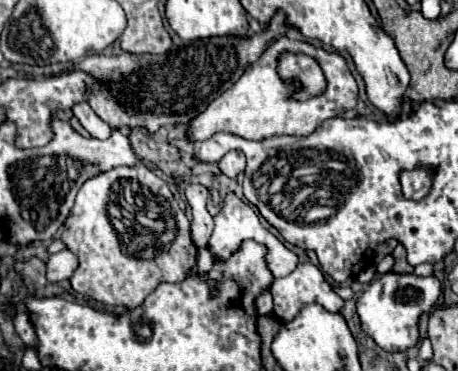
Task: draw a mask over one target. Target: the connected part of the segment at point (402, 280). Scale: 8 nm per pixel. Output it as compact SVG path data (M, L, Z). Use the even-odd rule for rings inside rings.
M388 272L374 282L362 292L362 296L356 300L356 314L360 318L362 330L382 348L388 352L406 352L412 346L418 344L420 332L418 332L418 322L420 316L430 312L440 298L440 282L438 278L420 278L416 274L398 274L398 272Z

